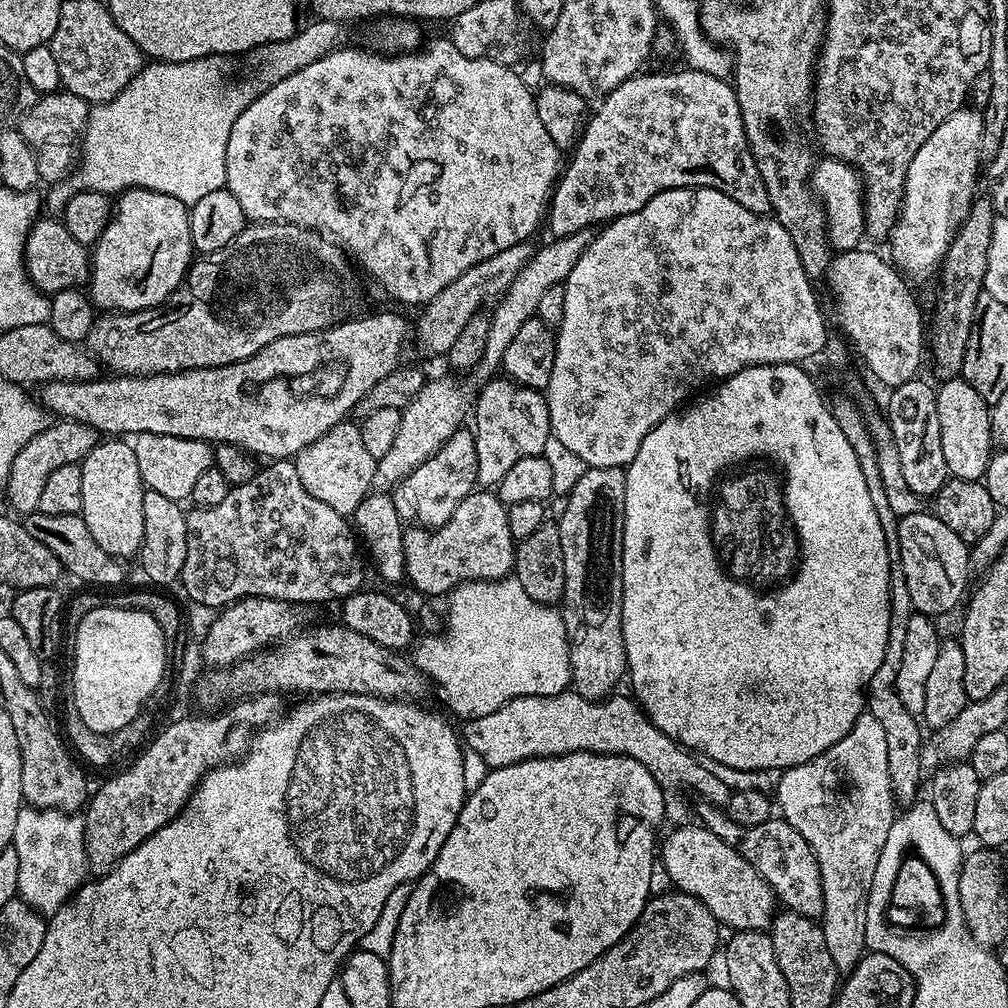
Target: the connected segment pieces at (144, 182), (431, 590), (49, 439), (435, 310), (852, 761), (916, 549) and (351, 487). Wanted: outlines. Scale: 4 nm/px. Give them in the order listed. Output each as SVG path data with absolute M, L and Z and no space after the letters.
M319 18L311 22L313 24L308 24L305 28L303 25L289 40L281 40L279 44L269 47L268 57L257 70L256 77L253 80L244 80L241 84L224 85L221 61L216 58L177 64L145 63L140 73L113 100L95 105L89 111L88 125L84 128L82 147L78 152L75 187L109 194L119 194L128 188L145 188L170 194L170 198L178 198L178 202L189 206L196 204L198 198L211 194L213 190L225 187L226 142L230 142L230 130L234 130L238 114L242 114L248 103L257 94L266 91L271 84L276 84L282 78L302 70L302 66L310 66L310 62L349 43L347 23Z
M474 490L441 528L429 530L412 526L405 531L405 577L413 589L423 592L428 598L443 597L459 584L471 580L503 580L513 571L516 563L516 545L517 541L510 534L508 509L500 497L492 490Z
M57 419L52 423L45 426L34 438L30 438L30 442L26 442L26 446L22 446L22 450L18 452L18 458L14 458L8 475L6 493L6 499L12 503L13 510L11 509L11 511L13 513L27 514L37 511L38 498L42 498L46 478L50 478L50 474L54 474L54 470L58 470L58 466L79 464L86 458L88 451L98 443L98 433L82 422Z
M525 242L510 246L510 250L502 250L502 254L494 254L494 258L486 258L478 262L478 266L470 266L466 274L454 278L450 286L442 290L430 303L423 305L420 321L414 324L414 344L417 344L428 356L443 357L454 346L458 339L458 334L462 334L466 322L474 318L481 310L495 305L501 296L506 294L506 290L529 259L531 259L534 248L531 243Z
M861 714L842 742L834 742L830 750L818 754L810 762L783 769L780 781L774 786L774 800L779 815L806 838L818 862L824 895L822 927L826 950L830 950L830 958L834 958L837 973L847 974L866 953L864 931L870 882L874 880L874 866L878 866L882 846L886 846L886 834L890 834L890 826L898 815L898 801L892 795L890 765L886 762L886 734L882 722L870 714Z
M921 510L898 518L899 554L913 609L919 615L940 617L963 601L968 590L970 548L935 513Z
M354 422L336 424L322 438L310 442L306 450L302 450L294 458L298 478L302 478L302 486L318 498L318 502L326 502L333 510L338 510L346 518L352 518L359 504L373 487L372 479L376 473L377 460L366 450L362 442L360 424Z

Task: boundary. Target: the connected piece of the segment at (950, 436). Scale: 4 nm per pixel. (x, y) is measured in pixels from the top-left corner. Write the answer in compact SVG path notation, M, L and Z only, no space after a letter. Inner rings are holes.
M963 378L943 381L936 388L936 405L938 430L942 430L942 454L946 458L949 477L983 481L994 451L990 406Z

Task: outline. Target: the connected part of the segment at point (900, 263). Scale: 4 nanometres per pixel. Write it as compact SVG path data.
M965 106L958 109L926 142L922 142L922 150L914 154L914 162L910 162L910 170L906 174L906 186L900 213L890 237L892 244L891 263L897 272L903 274L909 281L924 280L935 273L944 261L950 242L956 237L956 229L964 221L964 213L974 199L972 187L976 184L976 170L981 169L980 139L982 138L982 115L977 109Z

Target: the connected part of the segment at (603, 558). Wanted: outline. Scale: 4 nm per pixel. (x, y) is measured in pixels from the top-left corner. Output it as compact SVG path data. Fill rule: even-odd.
M585 467L578 486L563 501L564 513L558 517L562 538L562 562L566 570L562 615L570 650L571 687L582 698L603 700L613 695L616 683L628 670L626 646L622 638L622 538L624 537L624 468Z

